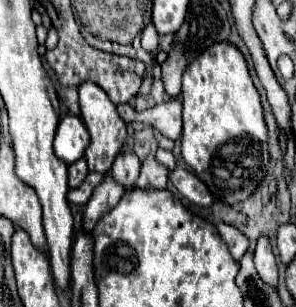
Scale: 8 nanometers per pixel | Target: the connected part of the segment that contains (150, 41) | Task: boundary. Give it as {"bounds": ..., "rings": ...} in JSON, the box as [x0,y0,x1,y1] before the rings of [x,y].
{"bounds":[142,25,158,51],"rings":[[[146,25],[144,33],[142,33],[142,47],[144,51],[156,51],[158,49],[158,33],[154,29],[154,25]]]}

